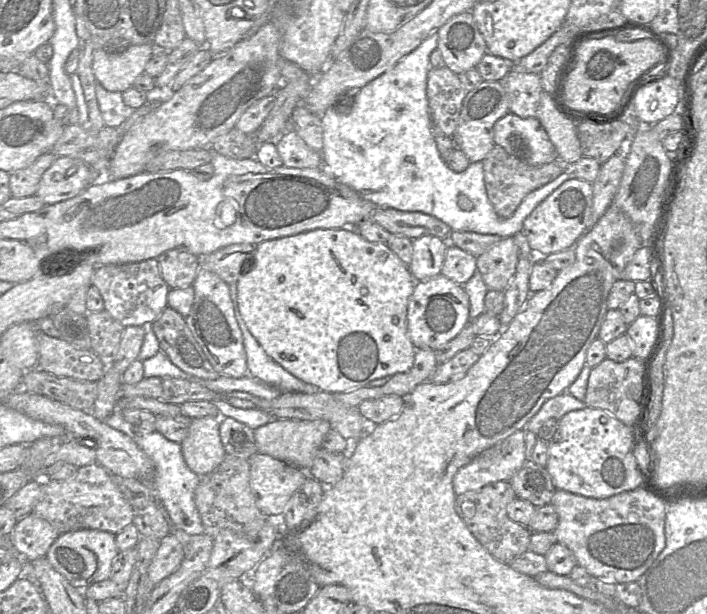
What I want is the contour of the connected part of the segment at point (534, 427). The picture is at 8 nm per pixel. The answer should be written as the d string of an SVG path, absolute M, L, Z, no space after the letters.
M562 393L547 400L540 410L528 421L525 431L531 431L537 435L542 424L551 418L560 420L565 414L575 410L581 410L586 404L568 393Z

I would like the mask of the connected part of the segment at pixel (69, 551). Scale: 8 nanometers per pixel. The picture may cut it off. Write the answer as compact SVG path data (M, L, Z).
M76 530L59 535L54 543L50 546L45 557L53 568L61 573L76 588L81 590L87 586L109 579L111 565L114 558L120 553L117 548L114 534L96 531L96 530Z

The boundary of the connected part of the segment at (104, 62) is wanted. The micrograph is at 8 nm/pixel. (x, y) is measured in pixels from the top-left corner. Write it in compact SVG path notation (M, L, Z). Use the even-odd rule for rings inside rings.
M152 44L133 45L120 52L95 49L93 71L96 80L108 91L124 92L142 75L152 57Z

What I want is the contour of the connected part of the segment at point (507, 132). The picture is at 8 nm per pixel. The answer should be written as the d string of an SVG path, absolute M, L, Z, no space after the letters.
M511 112L493 126L495 145L530 166L540 166L558 158L556 149L536 117L521 118Z

